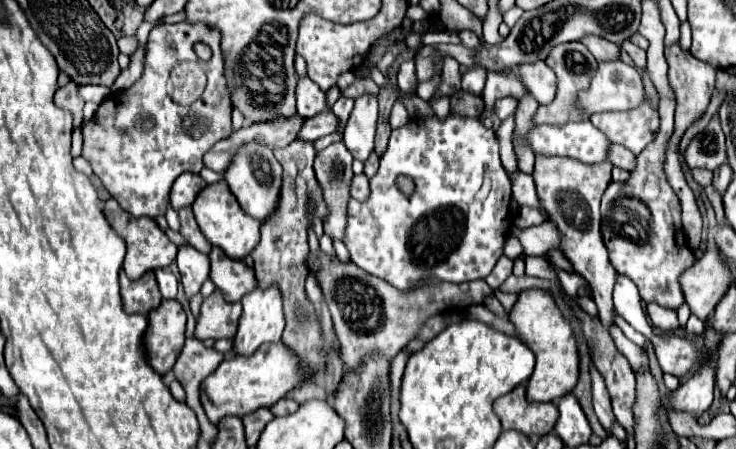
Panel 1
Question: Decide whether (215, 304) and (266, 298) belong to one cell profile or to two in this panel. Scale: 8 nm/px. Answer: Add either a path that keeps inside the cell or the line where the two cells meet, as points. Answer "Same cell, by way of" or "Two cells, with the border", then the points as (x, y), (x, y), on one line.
Two cells, with the border (233, 340), (235, 338), (235, 335), (237, 334), (239, 319), (241, 318), (241, 302)

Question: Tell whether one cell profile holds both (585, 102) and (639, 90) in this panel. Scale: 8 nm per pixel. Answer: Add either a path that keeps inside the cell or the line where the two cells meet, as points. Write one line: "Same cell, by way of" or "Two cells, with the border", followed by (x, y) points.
Same cell, by way of (613, 99)

